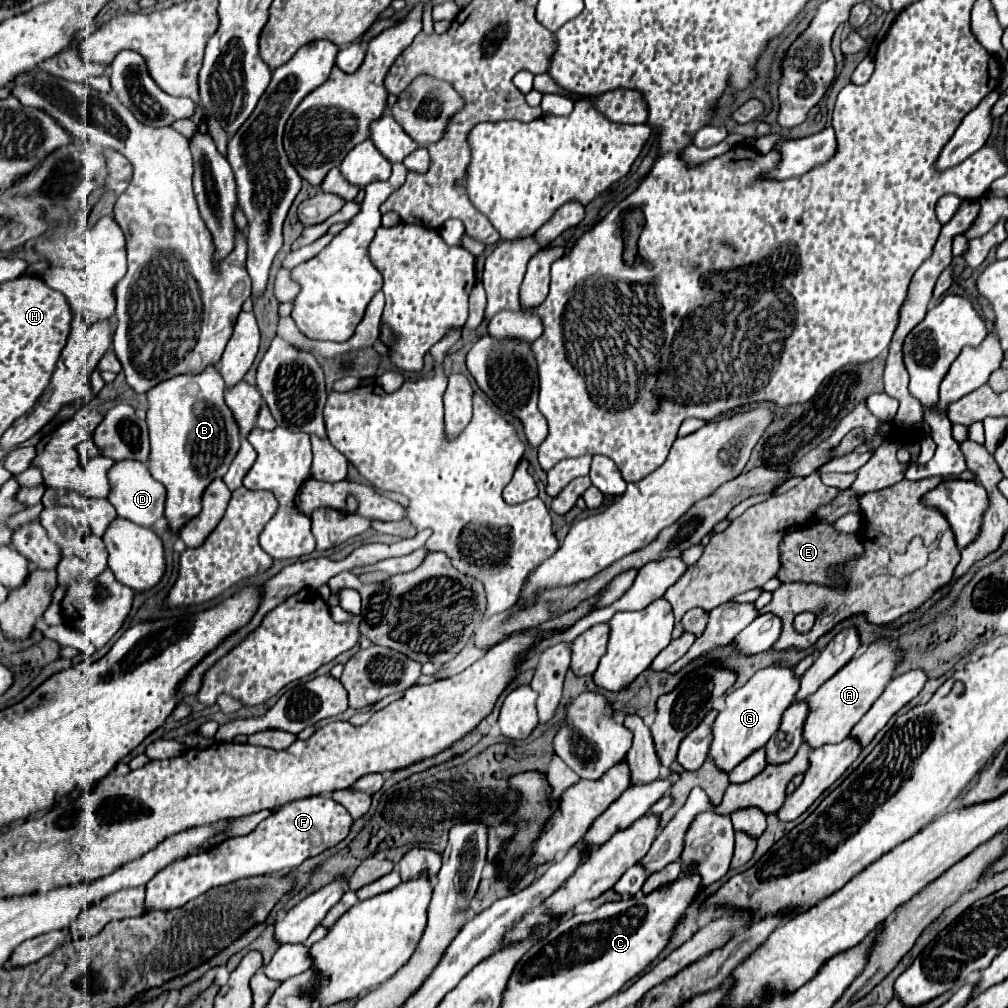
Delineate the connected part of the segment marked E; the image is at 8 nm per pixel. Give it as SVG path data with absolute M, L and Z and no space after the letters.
M820 522L802 530L796 530L788 534L782 540L780 546L782 552L782 568L778 572L778 578L782 582L818 582L818 584L828 584L826 570L830 566L840 566L844 560L858 556L862 552L862 542L858 540L856 534L842 534L836 532L830 524Z

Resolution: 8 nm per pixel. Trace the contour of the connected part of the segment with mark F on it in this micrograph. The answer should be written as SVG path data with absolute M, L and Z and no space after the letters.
M312 796L282 806L276 814L262 820L250 834L226 838L208 852L200 852L170 864L160 870L146 888L146 912L150 910L172 910L198 898L210 888L224 886L242 878L266 876L274 872L288 872L302 864L306 858L318 856L324 850L336 846L346 838L352 826L350 812L332 796Z

